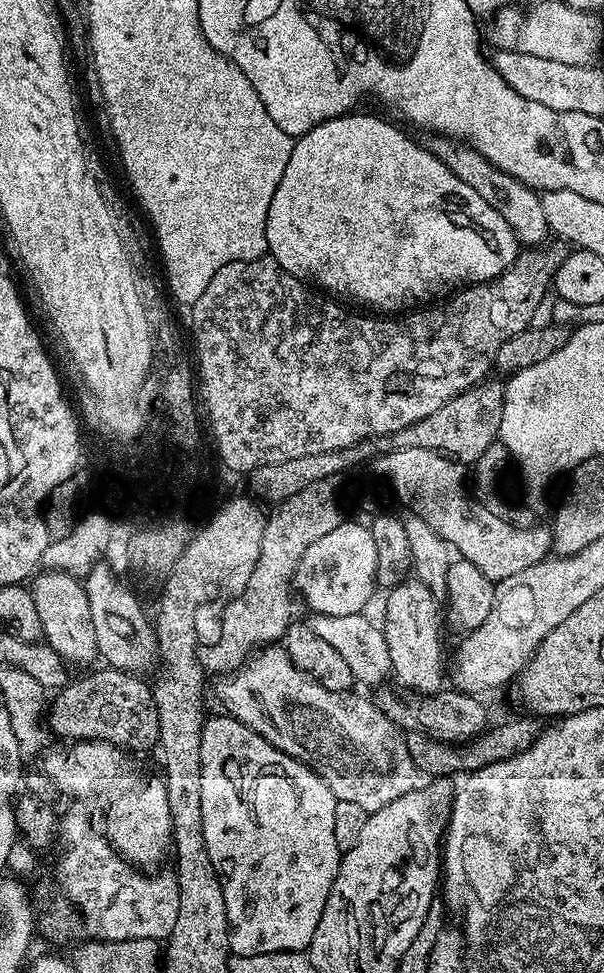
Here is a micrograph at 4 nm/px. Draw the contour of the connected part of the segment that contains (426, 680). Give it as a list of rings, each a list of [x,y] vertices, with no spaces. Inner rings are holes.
[[[405,578],[393,588],[387,589],[388,601],[384,604],[384,616],[388,621],[383,621],[382,627],[386,646],[390,650],[390,662],[392,663],[391,675],[401,680],[399,683],[405,689],[421,694],[436,694],[441,691],[440,683],[446,680],[446,660],[440,653],[440,616],[442,620],[442,608],[438,605],[438,598],[417,578]]]

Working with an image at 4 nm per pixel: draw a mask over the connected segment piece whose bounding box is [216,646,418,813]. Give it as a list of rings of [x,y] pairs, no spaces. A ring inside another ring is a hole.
[[[265,646],[248,657],[234,674],[223,677],[216,692],[224,703],[223,711],[236,717],[246,726],[250,726],[270,746],[282,750],[290,758],[302,762],[307,768],[322,778],[326,786],[342,802],[355,802],[368,813],[382,810],[394,798],[402,798],[402,794],[413,792],[418,786],[418,773],[414,766],[414,758],[410,758],[408,737],[371,699],[355,696],[355,691],[335,692],[326,690],[326,686],[318,686],[305,672],[298,670],[283,646]]]

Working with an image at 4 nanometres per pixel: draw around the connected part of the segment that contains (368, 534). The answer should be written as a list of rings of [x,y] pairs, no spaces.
[[[353,522],[339,524],[330,534],[318,538],[302,554],[294,577],[294,588],[321,616],[361,614],[372,600],[372,591],[377,591],[376,571],[378,570],[378,549],[371,528]]]

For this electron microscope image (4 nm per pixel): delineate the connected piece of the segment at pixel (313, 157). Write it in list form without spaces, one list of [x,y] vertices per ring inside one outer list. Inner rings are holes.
[[[360,114],[324,120],[321,124],[316,124],[314,130],[295,137],[290,150],[290,162],[286,162],[282,182],[278,182],[278,190],[274,190],[274,198],[270,198],[270,210],[266,214],[268,252],[278,262],[278,266],[282,266],[282,270],[291,276],[297,276],[341,301],[353,300],[356,304],[369,304],[370,307],[377,308],[380,311],[377,313],[380,314],[404,314],[427,305],[431,296],[443,297],[461,286],[485,284],[495,276],[501,276],[515,262],[518,251],[518,241],[514,230],[510,230],[510,222],[506,222],[506,218],[502,218],[502,214],[498,214],[498,210],[494,210],[494,206],[490,206],[490,202],[486,202],[472,187],[466,186],[466,182],[462,182],[462,178],[458,178],[458,174],[447,168],[423,143],[415,144],[402,129],[395,128],[376,116],[356,115]]]

